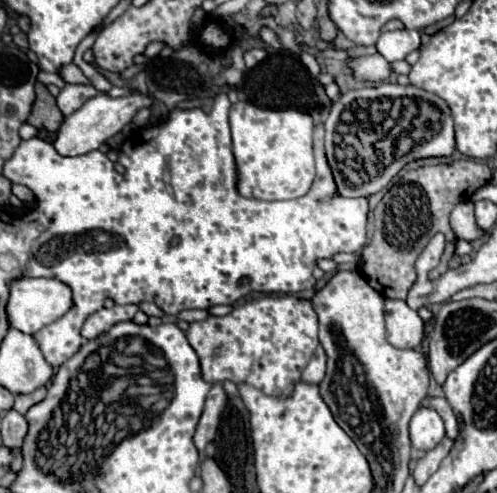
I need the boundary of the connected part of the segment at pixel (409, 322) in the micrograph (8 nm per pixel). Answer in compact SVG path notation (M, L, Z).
M387 299L385 321L387 321L387 339L393 347L413 349L425 337L425 321L417 315L417 311L409 309L405 301Z

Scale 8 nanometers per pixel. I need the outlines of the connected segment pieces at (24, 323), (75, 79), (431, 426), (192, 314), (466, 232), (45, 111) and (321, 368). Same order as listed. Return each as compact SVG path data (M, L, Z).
M17 279L11 283L11 299L7 303L9 321L15 329L35 335L45 325L57 321L73 307L71 287L59 279Z
M73 63L61 67L61 69L59 69L59 77L61 77L65 83L73 83L73 85L79 85L79 83L83 83L83 85L91 85L91 81L89 81L89 79L81 73L81 69L75 67Z
M419 407L409 423L411 445L421 451L435 449L445 437L445 425L441 415L433 407Z
M185 309L185 311L181 311L181 313L177 315L177 319L189 321L189 323L193 323L193 321L203 321L203 319L207 319L207 317L209 317L209 311L205 311L205 309Z
M463 201L459 203L453 213L451 213L451 227L455 231L455 235L459 239L467 239L467 241L475 241L481 237L481 227L475 221L475 211L473 211L473 203L471 201Z
M43 83L35 85L35 95L37 97L35 97L35 103L33 103L33 109L29 113L27 123L37 127L37 129L57 131L61 121L63 121L63 115L55 105L55 97L47 91L47 87Z
M319 347L315 351L313 359L309 361L309 365L305 367L305 371L301 375L301 381L309 383L309 385L317 385L323 379L323 375L325 375L325 359L327 359L325 351L323 351L323 347Z

